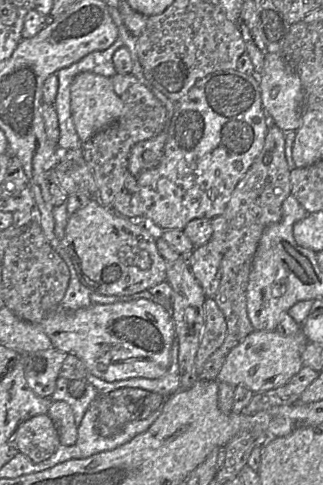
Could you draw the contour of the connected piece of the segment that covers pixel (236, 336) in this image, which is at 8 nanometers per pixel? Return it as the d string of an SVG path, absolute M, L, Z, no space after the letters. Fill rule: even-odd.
M272 124L262 150L237 183L225 210L211 220L212 238L222 243L221 278L213 299L225 317L227 334L223 344L203 365L199 379L216 380L229 352L255 331L247 314L249 274L264 230L281 220L282 204L291 194L290 170L285 157L285 133Z

